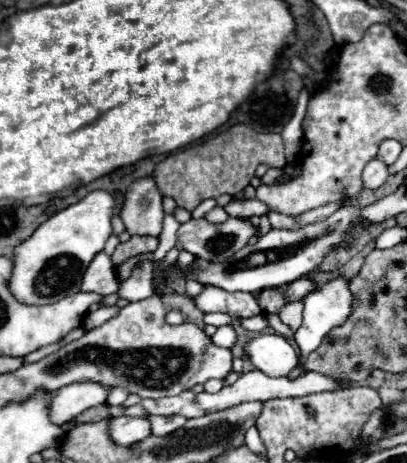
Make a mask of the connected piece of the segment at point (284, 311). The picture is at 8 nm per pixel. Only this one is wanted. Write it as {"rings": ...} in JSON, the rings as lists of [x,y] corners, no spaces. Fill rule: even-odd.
{"rings":[[[287,302],[279,310],[279,318],[289,326],[289,328],[299,328],[301,326],[301,312],[303,312],[303,302]]]}

